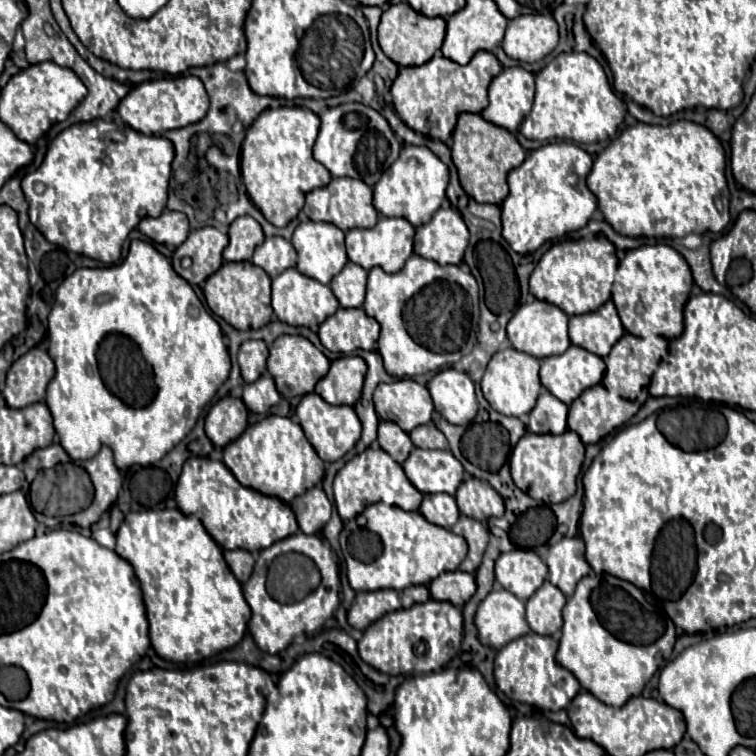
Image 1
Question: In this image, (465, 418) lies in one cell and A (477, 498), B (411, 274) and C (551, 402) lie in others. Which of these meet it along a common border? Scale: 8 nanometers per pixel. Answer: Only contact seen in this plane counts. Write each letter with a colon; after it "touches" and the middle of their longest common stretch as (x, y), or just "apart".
A: apart
B: touches (445, 367)
C: apart

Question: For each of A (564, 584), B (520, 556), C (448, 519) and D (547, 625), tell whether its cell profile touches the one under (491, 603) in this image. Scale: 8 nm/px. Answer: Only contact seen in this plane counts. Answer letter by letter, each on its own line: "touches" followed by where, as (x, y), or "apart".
A: apart
B: touches (511, 592)
C: apart
D: touches (526, 617)

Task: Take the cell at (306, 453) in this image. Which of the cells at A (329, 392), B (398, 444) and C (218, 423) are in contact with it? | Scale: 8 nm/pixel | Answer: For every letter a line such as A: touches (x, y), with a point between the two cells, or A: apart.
A: apart
B: apart
C: touches (236, 437)

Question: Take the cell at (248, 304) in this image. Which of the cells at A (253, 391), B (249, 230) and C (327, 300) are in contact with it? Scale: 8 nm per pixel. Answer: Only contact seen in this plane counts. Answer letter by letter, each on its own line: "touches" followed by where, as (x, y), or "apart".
A: apart
B: touches (238, 262)
C: touches (270, 299)

